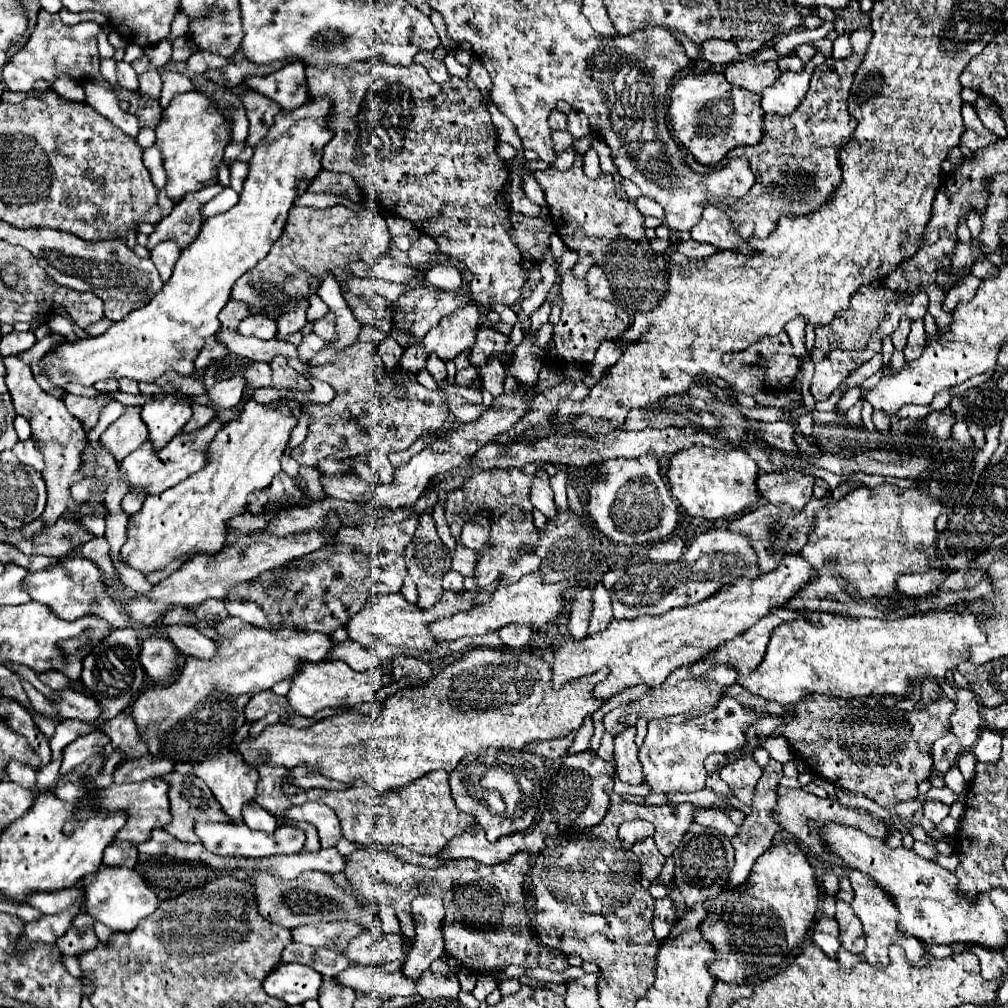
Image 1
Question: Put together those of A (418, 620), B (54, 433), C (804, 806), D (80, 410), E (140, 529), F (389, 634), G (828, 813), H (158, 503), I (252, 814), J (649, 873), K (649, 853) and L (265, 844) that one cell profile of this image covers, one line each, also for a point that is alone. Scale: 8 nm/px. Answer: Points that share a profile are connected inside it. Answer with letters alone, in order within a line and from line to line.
A F
B
C G
D
E H
I
J K
L

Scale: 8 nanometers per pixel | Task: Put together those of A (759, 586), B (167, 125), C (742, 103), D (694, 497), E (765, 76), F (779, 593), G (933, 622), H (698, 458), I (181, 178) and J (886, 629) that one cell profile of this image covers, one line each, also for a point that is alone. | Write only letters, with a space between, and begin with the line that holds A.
A F
B I
C
D H
E
G J

